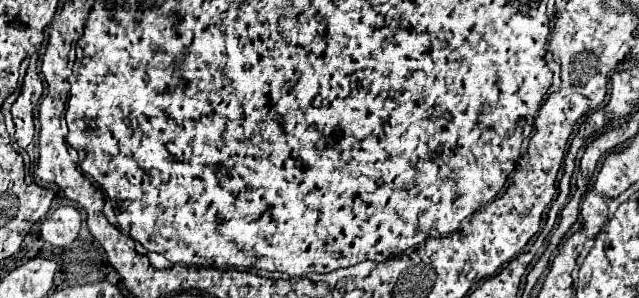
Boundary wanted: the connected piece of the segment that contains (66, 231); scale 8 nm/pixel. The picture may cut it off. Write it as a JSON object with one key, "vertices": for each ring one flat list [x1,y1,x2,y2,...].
{"vertices":[[57,207,41,223,41,237,57,247,67,247,75,241,81,227,81,215,75,207]]}

